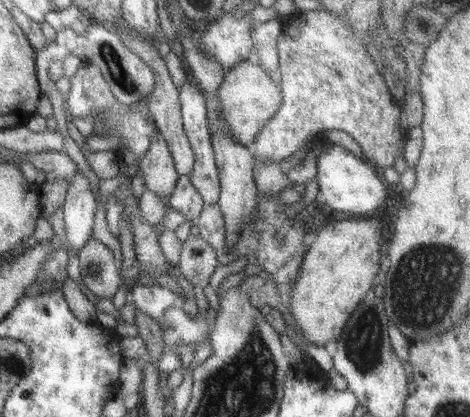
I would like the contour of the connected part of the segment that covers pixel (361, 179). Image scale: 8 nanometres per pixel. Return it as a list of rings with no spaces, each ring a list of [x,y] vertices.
[[[323,140],[322,145],[324,148],[317,154],[315,179],[327,208],[354,217],[361,214],[373,215],[374,210],[384,208],[388,192],[386,185],[376,175],[374,166],[343,146]]]

